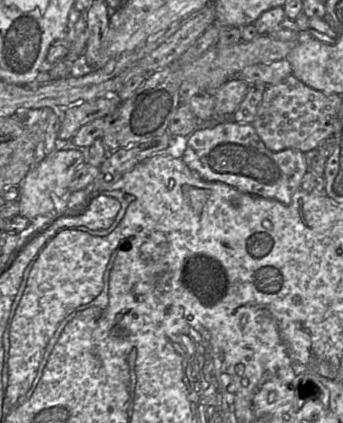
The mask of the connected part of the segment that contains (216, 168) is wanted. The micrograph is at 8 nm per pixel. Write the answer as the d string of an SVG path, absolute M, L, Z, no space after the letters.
M231 119L194 131L181 158L203 180L219 181L240 192L273 199L285 205L291 203L293 194L308 171L305 152L292 148L272 151L265 146L252 124L237 123Z

